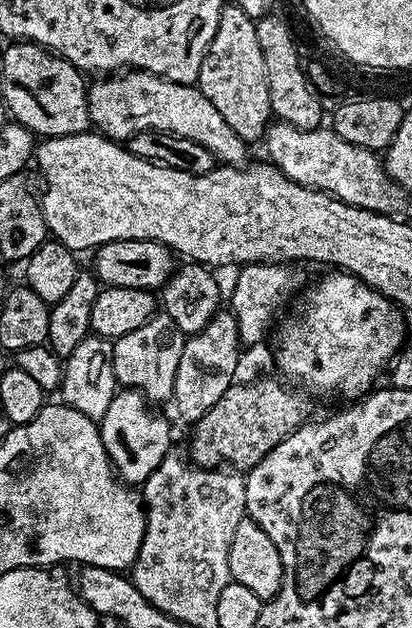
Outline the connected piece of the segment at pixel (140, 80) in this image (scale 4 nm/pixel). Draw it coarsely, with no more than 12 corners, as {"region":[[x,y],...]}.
{"region":[[123,70],[87,89],[91,123],[127,142],[179,136],[220,165],[248,141],[195,84]]}

